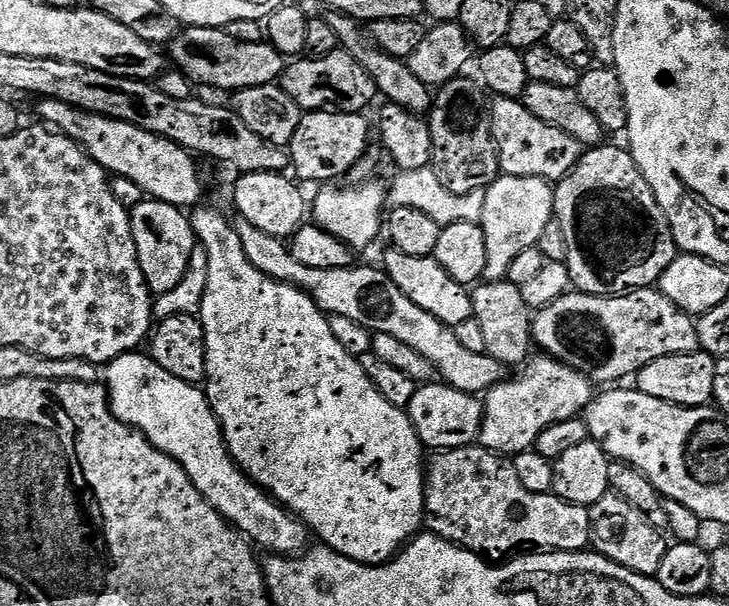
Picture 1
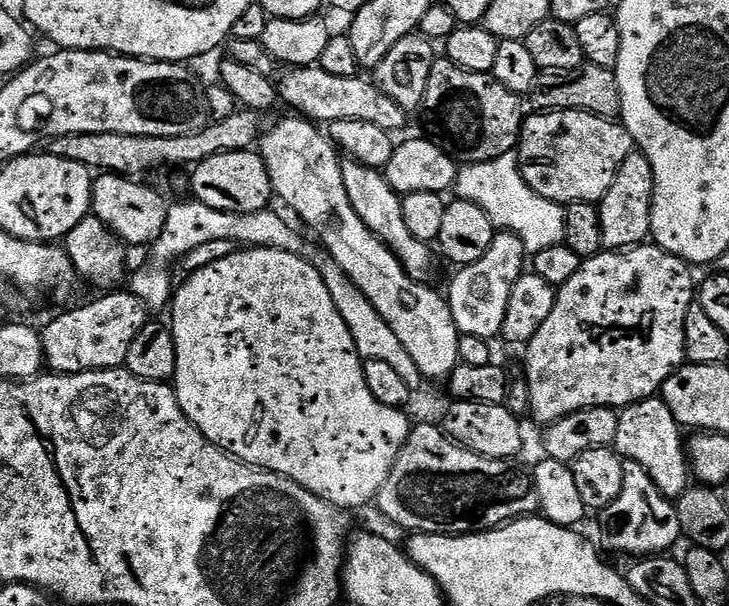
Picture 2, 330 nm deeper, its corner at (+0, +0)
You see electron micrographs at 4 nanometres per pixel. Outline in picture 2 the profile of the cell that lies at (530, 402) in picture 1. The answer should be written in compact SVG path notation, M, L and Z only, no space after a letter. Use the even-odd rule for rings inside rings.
M645 242L625 252L605 250L599 256L583 261L578 274L574 274L574 278L570 278L570 282L566 282L558 289L554 310L550 310L550 318L546 318L546 322L542 322L538 334L534 334L534 338L528 341L526 345L528 357L524 360L525 370L523 369L523 371L526 373L526 379L530 386L531 419L536 419L540 426L547 426L556 420L561 420L570 414L581 412L587 408L619 410L627 408L628 405L639 400L655 397L659 393L660 387L666 382L666 378L670 378L672 372L677 372L686 360L684 355L686 314L690 310L690 306L698 292L697 281L695 279L692 281L692 272L693 269L682 258L656 247L655 243L652 242Z

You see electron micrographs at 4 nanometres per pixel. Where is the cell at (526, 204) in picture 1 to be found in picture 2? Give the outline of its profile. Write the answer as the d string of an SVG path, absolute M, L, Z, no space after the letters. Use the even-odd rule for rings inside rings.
M497 231L490 242L490 250L486 250L478 262L463 265L446 291L450 314L454 314L461 336L473 336L489 342L500 336L502 322L506 322L506 306L510 306L510 290L514 290L514 282L518 282L525 271L524 243L513 232Z

